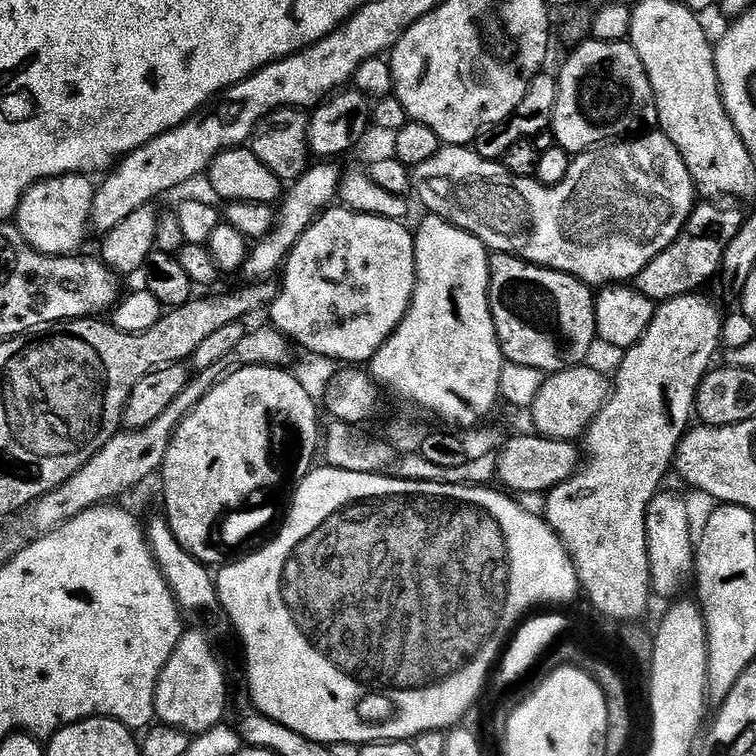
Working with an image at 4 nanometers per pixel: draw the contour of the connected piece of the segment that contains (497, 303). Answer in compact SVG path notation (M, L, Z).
M506 252L495 253L490 260L488 301L492 307L496 337L500 339L500 349L504 351L505 361L509 364L534 366L545 374L579 368L591 354L592 343L597 343L593 289L584 281L568 276L565 272L555 272L552 268L529 264L519 256L509 256Z

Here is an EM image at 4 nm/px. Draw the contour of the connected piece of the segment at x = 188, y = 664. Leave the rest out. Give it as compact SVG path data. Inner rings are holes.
M185 631L158 678L156 720L189 734L199 734L225 719L224 707L227 704L228 684L224 681L224 668L211 642L200 632Z

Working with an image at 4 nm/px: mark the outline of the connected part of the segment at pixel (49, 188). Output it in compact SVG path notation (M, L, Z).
M84 174L53 176L51 180L41 180L28 189L20 200L14 223L26 242L47 256L70 256L79 253L84 235L90 232L92 218L92 197L94 184Z

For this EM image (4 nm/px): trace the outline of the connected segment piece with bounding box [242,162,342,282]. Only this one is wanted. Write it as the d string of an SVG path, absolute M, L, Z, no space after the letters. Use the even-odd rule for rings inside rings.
M313 163L308 171L289 187L292 188L289 192L287 189L286 195L279 205L276 224L272 231L267 232L262 239L255 241L247 253L247 260L243 264L242 272L243 275L246 274L254 280L252 282L267 281L275 272L277 275L283 269L289 254L292 253L292 248L300 241L304 231L337 199L342 175L340 176L339 170L332 164L335 163Z

